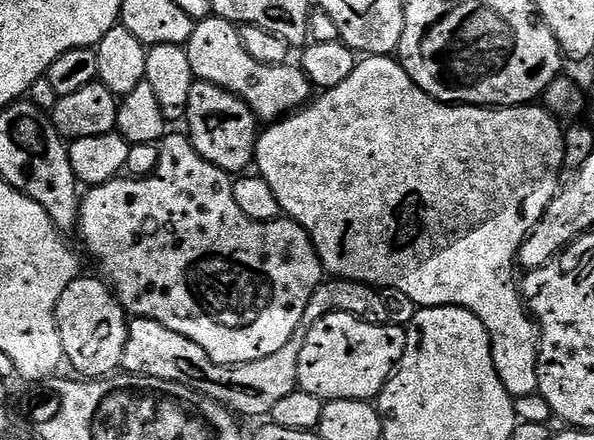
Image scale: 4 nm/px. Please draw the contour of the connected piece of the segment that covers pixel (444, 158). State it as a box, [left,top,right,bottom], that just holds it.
[254,55,565,400]

